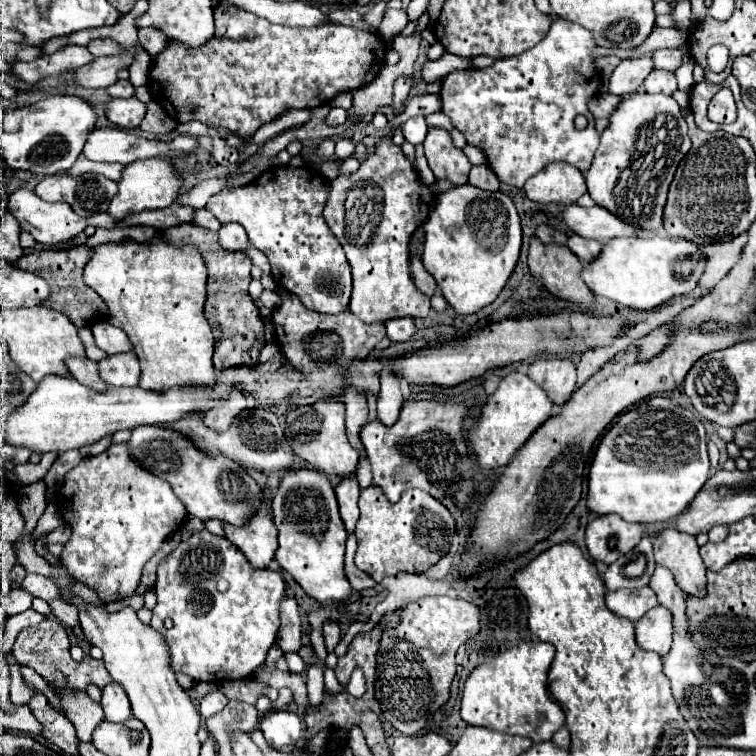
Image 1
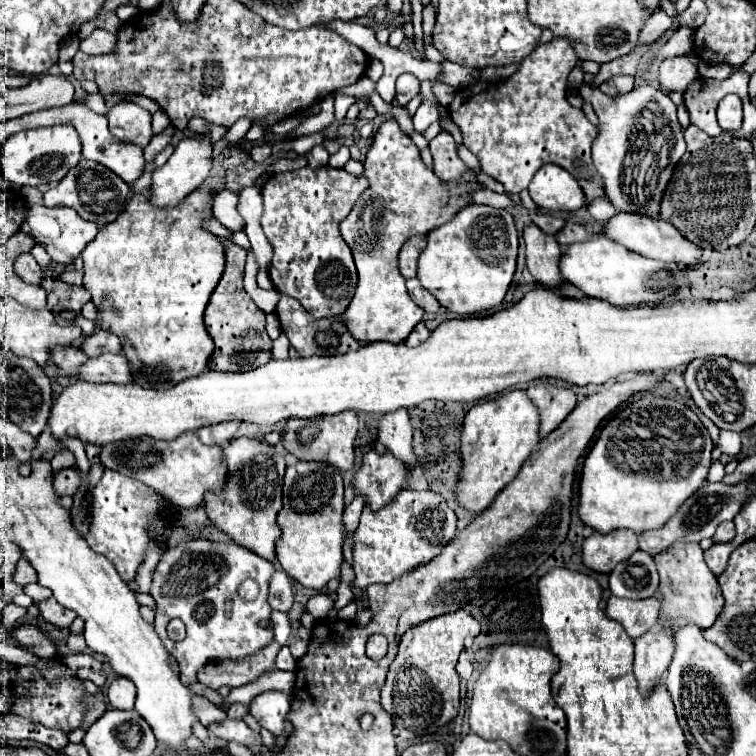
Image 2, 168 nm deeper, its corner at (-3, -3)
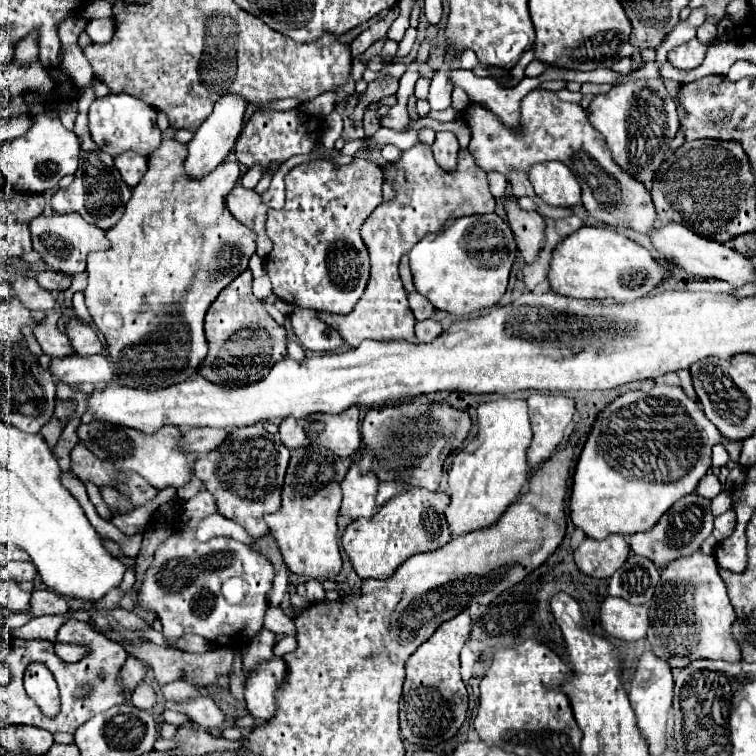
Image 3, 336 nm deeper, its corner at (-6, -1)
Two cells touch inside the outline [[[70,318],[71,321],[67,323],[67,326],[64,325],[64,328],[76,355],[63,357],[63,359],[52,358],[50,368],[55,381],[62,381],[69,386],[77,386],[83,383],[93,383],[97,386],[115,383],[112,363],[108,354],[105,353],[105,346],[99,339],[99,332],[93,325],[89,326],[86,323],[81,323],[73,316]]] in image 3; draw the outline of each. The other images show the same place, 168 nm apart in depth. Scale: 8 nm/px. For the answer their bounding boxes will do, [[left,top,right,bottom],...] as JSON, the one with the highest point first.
[[64,316,105,356],[50,353,115,386]]

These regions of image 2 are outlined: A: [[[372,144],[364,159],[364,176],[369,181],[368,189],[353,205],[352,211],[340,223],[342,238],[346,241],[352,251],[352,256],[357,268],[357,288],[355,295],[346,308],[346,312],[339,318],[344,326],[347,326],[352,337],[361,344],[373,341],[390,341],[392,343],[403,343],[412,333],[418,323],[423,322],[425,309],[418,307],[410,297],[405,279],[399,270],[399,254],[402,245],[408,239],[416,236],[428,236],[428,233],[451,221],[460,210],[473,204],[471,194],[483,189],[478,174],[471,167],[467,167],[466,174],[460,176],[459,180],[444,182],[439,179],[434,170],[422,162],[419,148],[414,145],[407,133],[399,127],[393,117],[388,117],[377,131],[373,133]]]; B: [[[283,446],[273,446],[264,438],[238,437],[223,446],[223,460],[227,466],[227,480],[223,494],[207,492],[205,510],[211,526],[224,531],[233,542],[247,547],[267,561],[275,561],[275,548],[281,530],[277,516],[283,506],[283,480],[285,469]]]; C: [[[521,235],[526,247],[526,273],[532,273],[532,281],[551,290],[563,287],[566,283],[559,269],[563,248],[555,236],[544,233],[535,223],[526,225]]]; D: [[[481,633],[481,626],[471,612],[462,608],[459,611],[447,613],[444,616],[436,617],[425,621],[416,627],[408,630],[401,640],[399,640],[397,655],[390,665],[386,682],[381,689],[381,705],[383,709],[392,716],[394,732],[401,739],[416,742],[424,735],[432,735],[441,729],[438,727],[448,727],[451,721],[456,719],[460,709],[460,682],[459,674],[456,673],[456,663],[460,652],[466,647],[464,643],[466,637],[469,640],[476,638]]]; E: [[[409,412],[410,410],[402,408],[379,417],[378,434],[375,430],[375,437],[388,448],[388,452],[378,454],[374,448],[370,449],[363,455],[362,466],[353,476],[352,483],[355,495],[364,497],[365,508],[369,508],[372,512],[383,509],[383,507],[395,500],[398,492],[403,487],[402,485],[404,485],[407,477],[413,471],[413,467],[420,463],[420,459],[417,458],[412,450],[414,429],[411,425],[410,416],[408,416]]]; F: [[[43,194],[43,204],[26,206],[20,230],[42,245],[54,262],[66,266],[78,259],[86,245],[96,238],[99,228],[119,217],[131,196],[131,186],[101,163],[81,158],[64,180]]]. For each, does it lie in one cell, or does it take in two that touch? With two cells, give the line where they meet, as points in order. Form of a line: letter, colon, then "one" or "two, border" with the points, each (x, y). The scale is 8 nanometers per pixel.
A: one
B: one
C: one
D: one
E: two, border (388, 452), (391, 452), (406, 465), (412, 467)
F: two, border (43, 204), (48, 207), (70, 207), (81, 218), (94, 222), (99, 227)

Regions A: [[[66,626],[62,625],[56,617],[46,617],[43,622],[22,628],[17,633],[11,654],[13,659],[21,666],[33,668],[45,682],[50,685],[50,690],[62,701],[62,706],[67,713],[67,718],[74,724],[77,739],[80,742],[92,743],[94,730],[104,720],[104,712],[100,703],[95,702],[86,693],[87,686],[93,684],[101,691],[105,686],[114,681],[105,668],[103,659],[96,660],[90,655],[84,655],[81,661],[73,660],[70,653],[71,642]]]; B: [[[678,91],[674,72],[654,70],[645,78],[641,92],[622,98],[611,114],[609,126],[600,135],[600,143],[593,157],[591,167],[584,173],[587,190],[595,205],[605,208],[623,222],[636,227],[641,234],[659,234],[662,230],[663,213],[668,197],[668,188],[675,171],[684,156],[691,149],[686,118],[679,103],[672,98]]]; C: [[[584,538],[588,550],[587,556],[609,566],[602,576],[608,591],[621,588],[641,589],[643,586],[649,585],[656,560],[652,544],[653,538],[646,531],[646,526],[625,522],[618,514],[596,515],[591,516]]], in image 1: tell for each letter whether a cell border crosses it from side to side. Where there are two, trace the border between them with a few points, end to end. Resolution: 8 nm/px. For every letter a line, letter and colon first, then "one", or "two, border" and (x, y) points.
A: two, border (50, 685), (68, 689), (85, 691)
B: two, border (641, 92), (651, 94), (662, 93), (671, 96)
C: two, border (645, 530), (640, 540), (631, 549), (607, 564)

